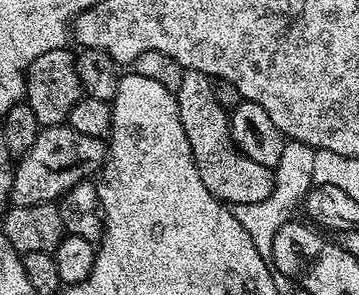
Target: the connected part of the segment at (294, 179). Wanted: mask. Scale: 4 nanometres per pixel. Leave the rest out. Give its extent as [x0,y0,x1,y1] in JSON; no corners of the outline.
[232,140,316,259]

